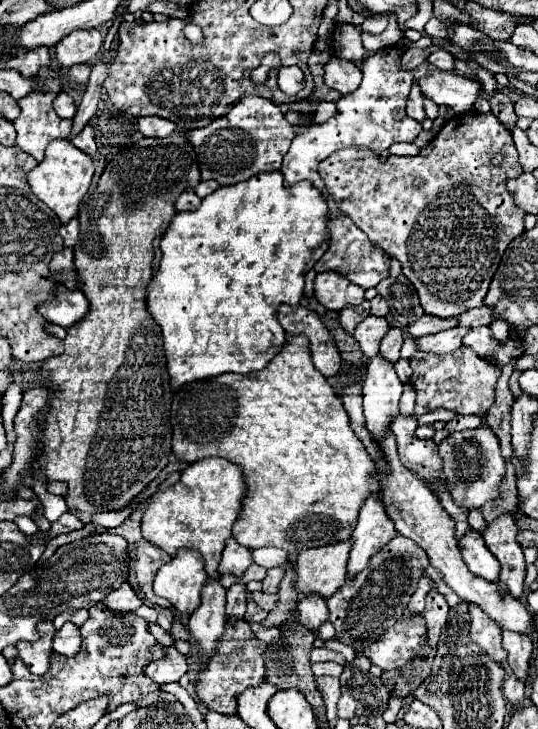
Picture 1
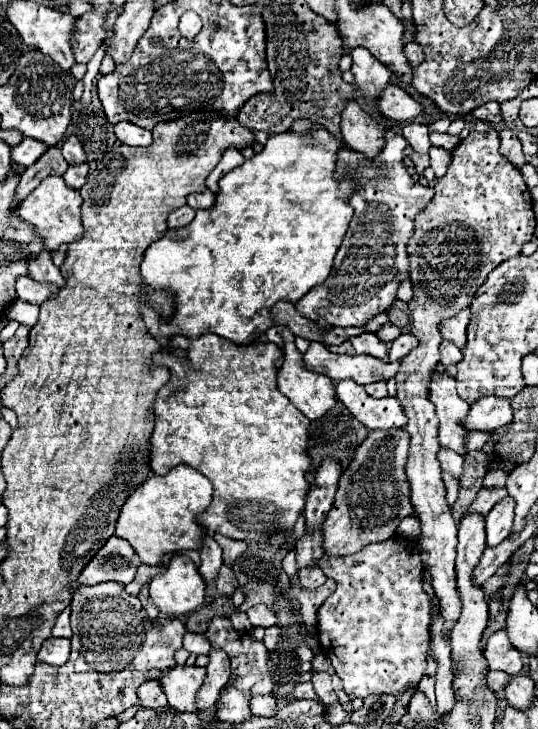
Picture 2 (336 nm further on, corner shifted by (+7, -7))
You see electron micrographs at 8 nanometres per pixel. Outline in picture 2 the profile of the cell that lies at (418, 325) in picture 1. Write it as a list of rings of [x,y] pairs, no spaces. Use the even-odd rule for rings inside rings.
[[[402,334],[396,342],[392,342],[390,346],[390,352],[388,352],[388,360],[390,362],[396,362],[400,358],[404,358],[412,348],[418,346],[418,340],[412,336],[412,334]]]

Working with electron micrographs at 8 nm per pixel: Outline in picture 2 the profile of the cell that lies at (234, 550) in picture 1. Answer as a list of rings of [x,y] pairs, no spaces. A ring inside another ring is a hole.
[[[214,534],[214,540],[220,544],[222,548],[222,558],[224,558],[224,564],[234,564],[234,560],[246,550],[246,542],[244,540],[232,540],[232,538],[226,538],[222,534]]]

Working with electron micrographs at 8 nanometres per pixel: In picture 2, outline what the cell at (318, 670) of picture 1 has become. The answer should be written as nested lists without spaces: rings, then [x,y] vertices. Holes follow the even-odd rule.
[[[306,682],[306,684],[298,684],[296,686],[296,690],[292,692],[294,696],[294,700],[300,700],[300,698],[308,698],[308,700],[318,700],[318,696],[316,696],[316,692],[314,692],[314,688],[312,688],[312,684],[310,682]]]

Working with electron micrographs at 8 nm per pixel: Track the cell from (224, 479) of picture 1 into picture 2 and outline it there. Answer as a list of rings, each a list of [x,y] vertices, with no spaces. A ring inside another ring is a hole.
[[[174,466],[164,476],[150,476],[130,494],[120,508],[114,534],[130,542],[142,564],[156,566],[168,552],[200,550],[204,530],[196,522],[196,516],[208,508],[210,500],[212,484],[204,474],[190,466]]]

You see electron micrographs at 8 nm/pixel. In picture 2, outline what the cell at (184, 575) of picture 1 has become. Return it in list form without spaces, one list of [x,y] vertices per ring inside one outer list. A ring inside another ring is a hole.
[[[178,554],[164,572],[154,576],[150,582],[150,596],[162,614],[188,614],[204,604],[206,582],[198,574],[194,562]]]

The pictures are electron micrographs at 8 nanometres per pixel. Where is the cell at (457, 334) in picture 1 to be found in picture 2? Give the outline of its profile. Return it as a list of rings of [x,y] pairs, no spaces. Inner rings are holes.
[[[312,342],[310,348],[302,354],[302,360],[310,372],[324,374],[334,382],[350,378],[362,386],[380,380],[390,380],[400,368],[400,362],[374,360],[372,356],[334,354],[322,342]]]

